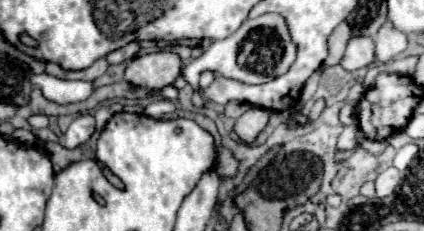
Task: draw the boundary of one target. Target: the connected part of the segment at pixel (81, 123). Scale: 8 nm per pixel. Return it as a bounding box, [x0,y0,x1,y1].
[64,114,94,148]

